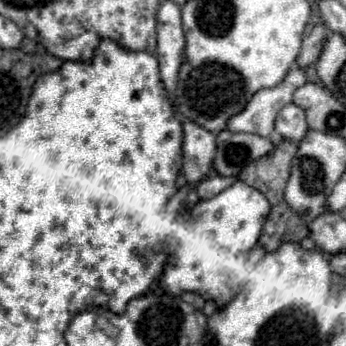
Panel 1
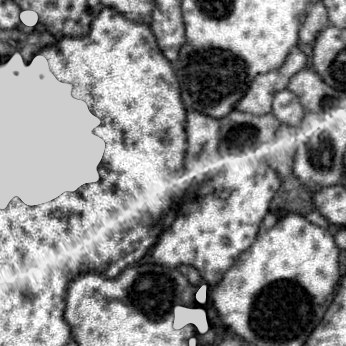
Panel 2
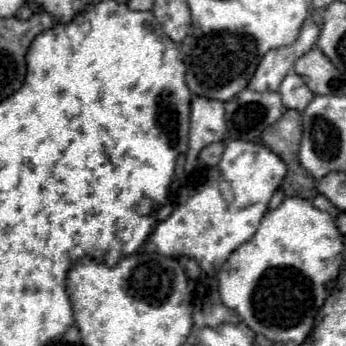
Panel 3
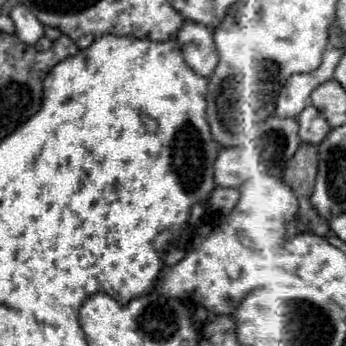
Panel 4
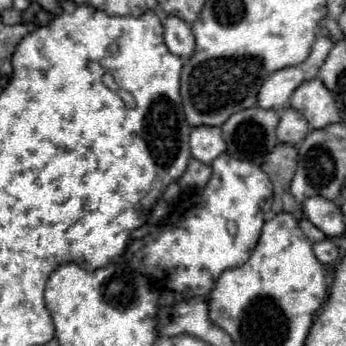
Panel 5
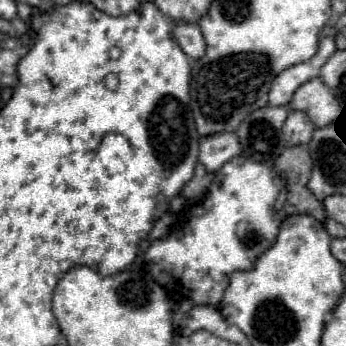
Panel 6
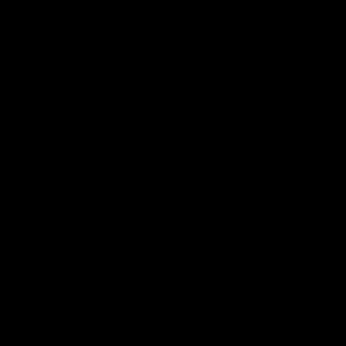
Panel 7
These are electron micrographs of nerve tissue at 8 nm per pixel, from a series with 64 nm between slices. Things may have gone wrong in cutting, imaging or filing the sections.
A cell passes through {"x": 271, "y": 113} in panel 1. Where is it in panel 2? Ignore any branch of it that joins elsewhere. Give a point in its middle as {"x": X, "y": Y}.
{"x": 259, "y": 101}

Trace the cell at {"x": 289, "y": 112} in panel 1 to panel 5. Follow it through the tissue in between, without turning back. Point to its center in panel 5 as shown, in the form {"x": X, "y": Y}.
{"x": 293, "y": 129}

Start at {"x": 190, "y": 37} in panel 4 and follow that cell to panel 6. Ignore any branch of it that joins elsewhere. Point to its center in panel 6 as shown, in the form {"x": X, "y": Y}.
{"x": 190, "y": 39}

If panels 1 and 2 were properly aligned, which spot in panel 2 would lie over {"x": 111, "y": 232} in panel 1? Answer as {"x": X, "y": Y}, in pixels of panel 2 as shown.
{"x": 99, "y": 207}

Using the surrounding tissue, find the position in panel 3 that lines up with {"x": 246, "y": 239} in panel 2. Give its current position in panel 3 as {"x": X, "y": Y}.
{"x": 246, "y": 224}

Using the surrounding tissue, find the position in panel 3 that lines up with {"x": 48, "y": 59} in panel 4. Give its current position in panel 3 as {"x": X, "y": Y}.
{"x": 25, "y": 30}

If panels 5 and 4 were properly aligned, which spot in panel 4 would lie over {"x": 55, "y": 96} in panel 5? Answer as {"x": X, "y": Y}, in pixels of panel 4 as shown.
{"x": 80, "y": 121}

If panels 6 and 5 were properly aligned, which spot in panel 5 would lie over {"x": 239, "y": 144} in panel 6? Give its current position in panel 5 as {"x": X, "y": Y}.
{"x": 230, "y": 143}

